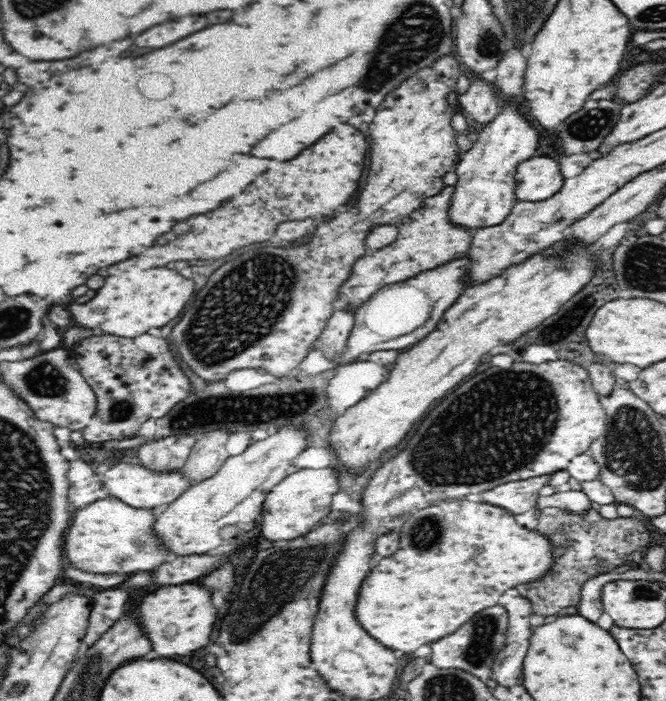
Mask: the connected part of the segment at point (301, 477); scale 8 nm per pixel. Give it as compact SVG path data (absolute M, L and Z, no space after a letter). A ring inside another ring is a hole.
M336 467L297 468L269 491L262 506L262 536L272 541L298 538L310 532L310 526L330 514L332 497L340 490Z

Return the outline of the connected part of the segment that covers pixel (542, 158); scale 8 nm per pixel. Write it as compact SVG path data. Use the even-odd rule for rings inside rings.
M535 155L519 163L515 172L517 201L546 200L562 190L565 178L559 163L546 155Z

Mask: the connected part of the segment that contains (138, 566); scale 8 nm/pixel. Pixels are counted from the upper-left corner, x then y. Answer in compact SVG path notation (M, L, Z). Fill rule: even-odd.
M106 495L76 509L64 536L64 556L67 566L92 572L126 572L128 576L137 570L158 568L175 556L164 543L164 537L156 531L156 512L152 508L136 508L114 495Z

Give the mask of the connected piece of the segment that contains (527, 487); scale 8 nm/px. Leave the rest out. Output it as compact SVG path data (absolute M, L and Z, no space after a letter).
M552 475L535 476L526 480L506 482L485 491L483 501L502 506L513 515L536 509L539 504L540 489L548 486Z

